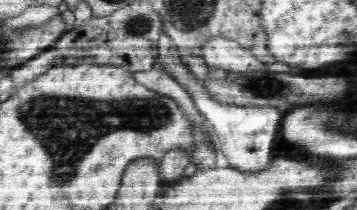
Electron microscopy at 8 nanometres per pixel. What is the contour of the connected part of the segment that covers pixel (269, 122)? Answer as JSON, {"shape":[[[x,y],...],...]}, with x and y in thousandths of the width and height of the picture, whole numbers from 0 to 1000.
{"shape":[[[443,224],[434,252],[434,314],[459,319],[459,343],[485,376],[510,395],[510,410],[543,476],[543,510],[563,538],[571,567],[594,590],[611,710],[633,743],[641,786],[689,819],[714,819],[734,795],[751,795],[762,776],[762,690],[784,614],[784,586],[801,529],[790,510],[683,510],[655,495],[625,495],[569,452],[546,395],[549,376],[532,376],[532,338],[513,286],[504,286],[501,238],[471,233],[459,248]]]}

